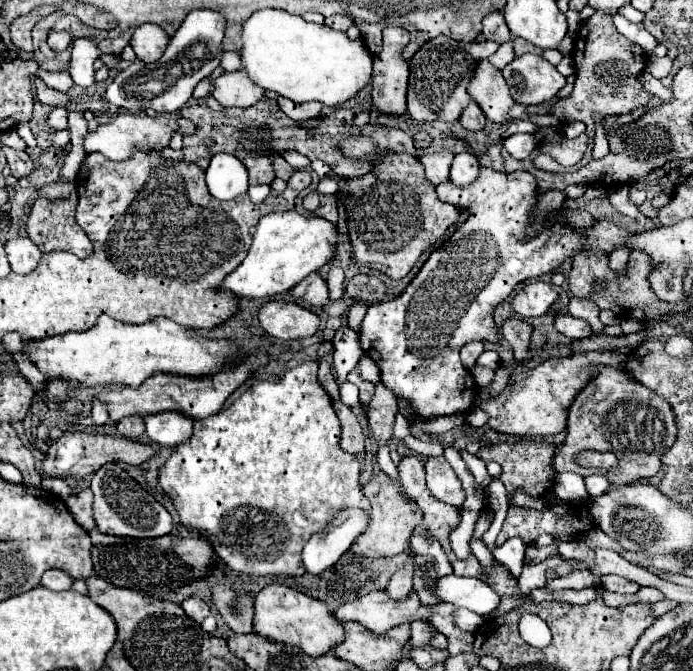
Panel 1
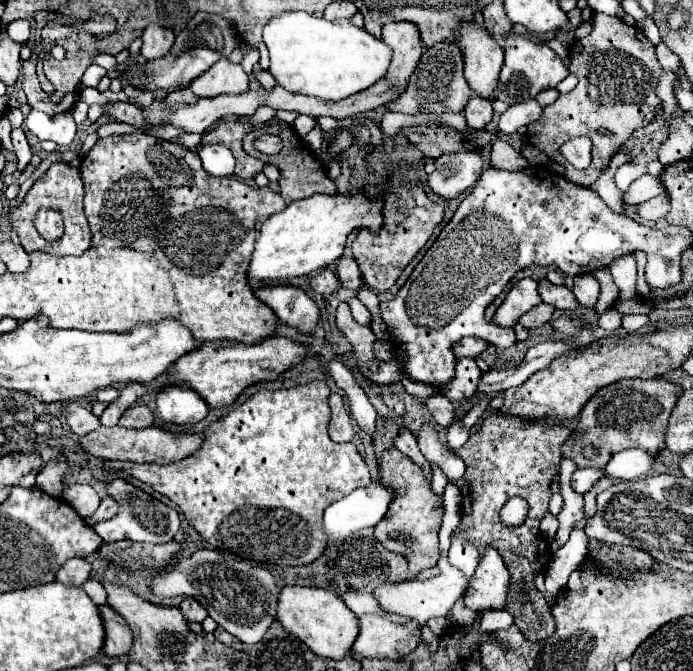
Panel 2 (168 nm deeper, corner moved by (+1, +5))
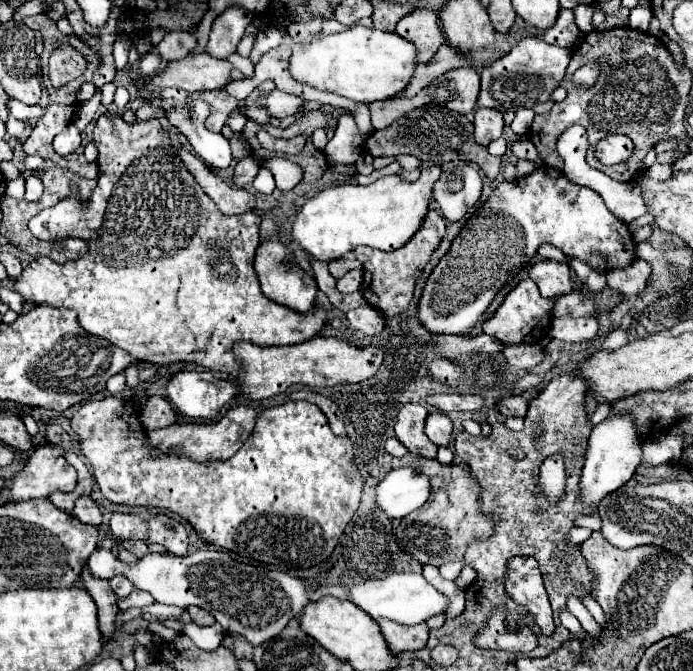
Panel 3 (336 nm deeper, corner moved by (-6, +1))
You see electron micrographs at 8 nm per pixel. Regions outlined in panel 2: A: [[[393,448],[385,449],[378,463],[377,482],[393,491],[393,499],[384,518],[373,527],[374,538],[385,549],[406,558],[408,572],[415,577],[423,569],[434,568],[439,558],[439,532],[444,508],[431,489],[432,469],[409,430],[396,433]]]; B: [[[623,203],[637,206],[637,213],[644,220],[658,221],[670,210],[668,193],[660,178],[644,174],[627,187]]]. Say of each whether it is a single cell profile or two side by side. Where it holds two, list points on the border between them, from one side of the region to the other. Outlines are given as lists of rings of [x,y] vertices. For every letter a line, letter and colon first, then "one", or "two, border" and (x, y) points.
A: two, border (393, 448), (397, 448), (414, 462), (429, 483)
B: two, border (664, 189), (648, 200), (643, 200), (637, 206)

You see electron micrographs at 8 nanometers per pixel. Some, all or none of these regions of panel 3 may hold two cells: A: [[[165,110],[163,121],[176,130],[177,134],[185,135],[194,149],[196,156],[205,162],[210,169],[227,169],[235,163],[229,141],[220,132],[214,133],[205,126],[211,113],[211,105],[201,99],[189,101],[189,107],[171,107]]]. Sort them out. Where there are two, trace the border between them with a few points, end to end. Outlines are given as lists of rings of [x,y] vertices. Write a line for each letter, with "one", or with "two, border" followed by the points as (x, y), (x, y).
A: one

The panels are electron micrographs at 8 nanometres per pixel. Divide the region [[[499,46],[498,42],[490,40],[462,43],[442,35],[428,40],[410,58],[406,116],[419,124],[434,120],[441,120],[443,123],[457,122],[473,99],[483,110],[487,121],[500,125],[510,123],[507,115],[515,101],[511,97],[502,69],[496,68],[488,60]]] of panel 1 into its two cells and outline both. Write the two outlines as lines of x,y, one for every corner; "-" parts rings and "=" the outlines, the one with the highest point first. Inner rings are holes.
442,35
428,40
410,58
406,116
419,124
434,120
441,120
443,123
459,121
461,113
472,100
467,92
467,85
474,76
477,63
495,54
499,46
498,42
490,40
462,43
=
488,59
480,60
469,84
467,92
483,110
487,121
504,125
510,123
507,115
515,101
503,77
502,69
493,66

